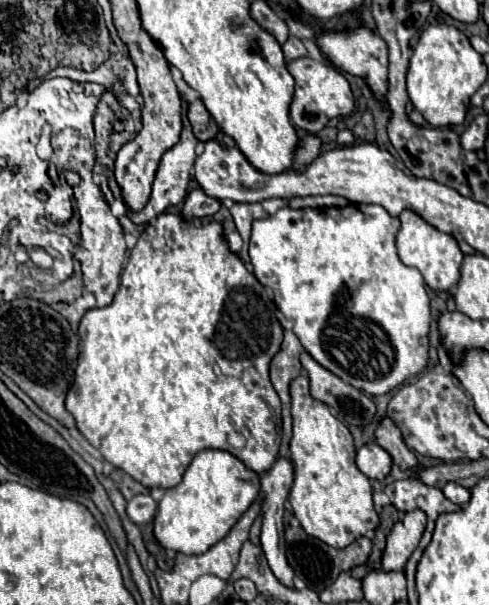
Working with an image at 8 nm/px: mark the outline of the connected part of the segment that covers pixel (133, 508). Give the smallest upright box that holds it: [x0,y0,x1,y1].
[127,494,157,524]

